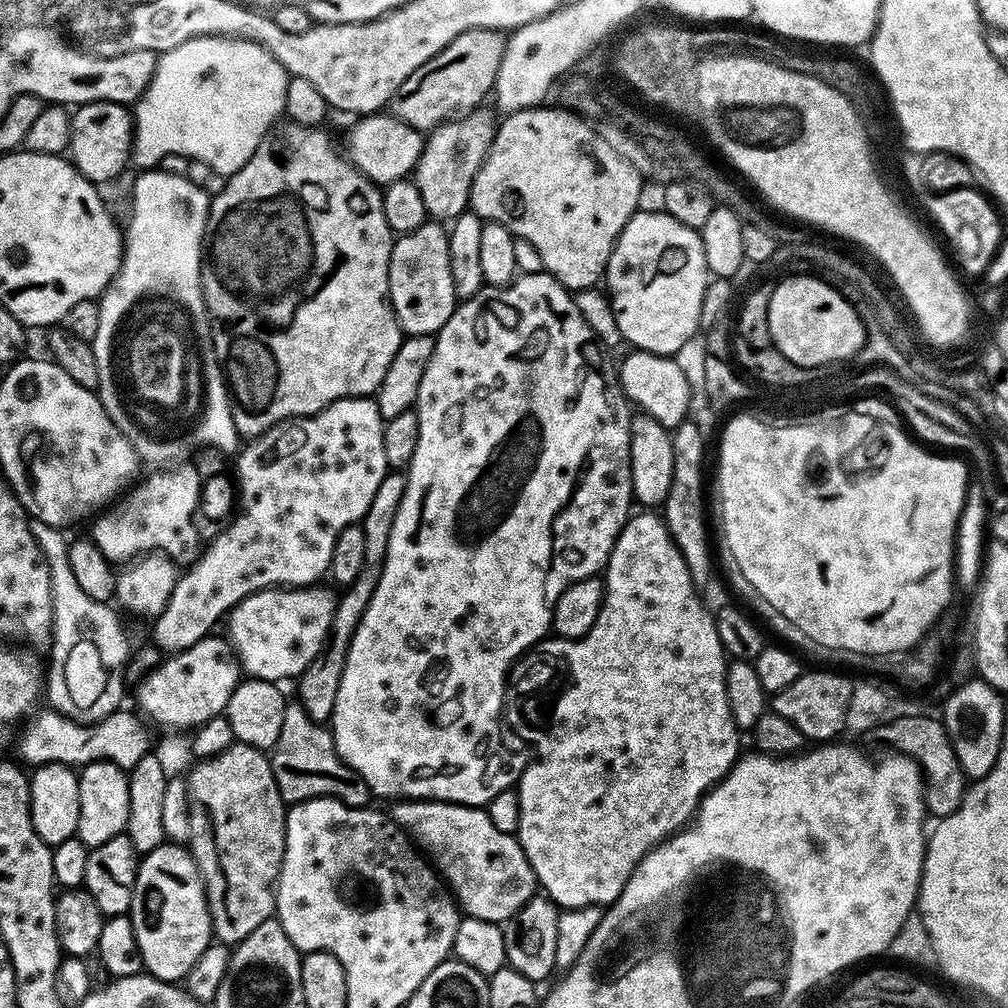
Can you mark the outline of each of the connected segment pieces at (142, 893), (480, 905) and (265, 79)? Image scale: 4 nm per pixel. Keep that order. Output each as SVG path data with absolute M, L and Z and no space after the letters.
M165 842L159 844L153 852L143 853L141 862L136 868L130 909L138 950L147 975L169 982L183 981L214 940L214 916L208 913L208 896L204 893L200 872L196 869L191 854L180 847L184 846L176 842Z
M403 798L393 804L396 805L390 809L392 821L427 853L437 873L446 881L459 907L467 915L507 922L527 900L537 895L536 875L519 839L513 833L498 830L498 826L490 822L484 808L449 804L443 800Z
M199 36L190 42L182 42L182 46L174 46L174 50L159 53L156 57L154 78L150 78L150 86L146 86L146 90L134 105L131 163L137 164L140 170L152 170L159 165L156 164L159 160L164 160L167 156L189 156L190 159L201 160L206 167L213 168L220 178L234 175L238 170L242 170L242 166L246 166L246 162L250 162L254 150L258 150L258 142L262 142L266 133L271 132L277 121L284 116L286 86L289 79L288 72L280 65L278 58L274 58L274 54L270 54L270 50L262 50L262 46L249 40L235 40L225 36Z

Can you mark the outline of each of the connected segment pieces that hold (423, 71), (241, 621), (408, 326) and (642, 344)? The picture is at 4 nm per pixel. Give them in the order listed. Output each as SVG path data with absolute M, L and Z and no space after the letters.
M475 28L466 30L450 42L434 58L430 58L394 94L390 105L391 115L397 116L411 128L431 130L443 124L445 120L463 114L489 99L496 86L498 66L504 53L503 31L494 28Z
M324 586L263 588L232 607L226 617L226 639L241 669L251 679L285 682L291 676L299 678L314 662L328 639L337 601L331 587L320 587Z
M425 222L419 224L414 231L395 237L390 254L388 285L390 302L400 323L401 333L430 336L446 326L458 301L454 278L450 278L450 246L443 223Z
M663 210L644 211L636 211L626 222L610 254L606 273L608 296L612 299L612 316L616 319L616 328L632 343L633 349L671 357L700 328L702 294L706 294L710 273L697 229L682 226L682 222Z

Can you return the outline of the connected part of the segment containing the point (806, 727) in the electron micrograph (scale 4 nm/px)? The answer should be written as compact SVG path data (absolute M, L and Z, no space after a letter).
M828 670L832 672L808 672L801 671L800 677L794 682L790 682L790 686L786 686L786 690L775 693L770 700L771 711L782 714L782 718L786 718L786 722L794 722L794 726L798 726L798 730L808 742L832 742L837 739L836 736L840 731L845 731L845 720L847 718L847 707L850 706L852 696L853 681L848 681L846 677L839 676L839 671Z

